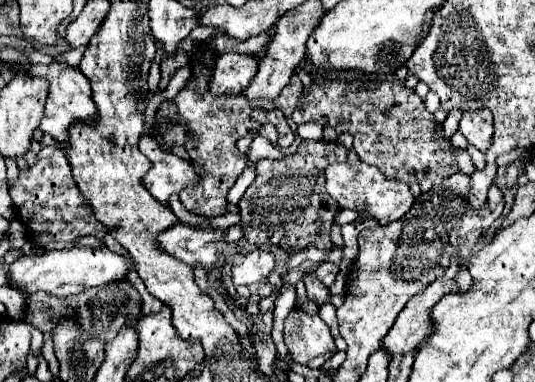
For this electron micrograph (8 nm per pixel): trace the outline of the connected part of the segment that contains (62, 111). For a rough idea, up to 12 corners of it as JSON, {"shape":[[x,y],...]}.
{"shape":[[65,63],[31,65],[49,81],[41,131],[67,143],[97,117],[89,79]]}

